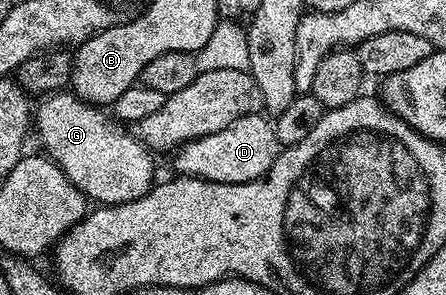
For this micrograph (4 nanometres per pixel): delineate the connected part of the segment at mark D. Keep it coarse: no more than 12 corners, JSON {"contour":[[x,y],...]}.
{"contour":[[257,114],[180,145],[171,171],[223,184],[264,179],[282,146]]}

